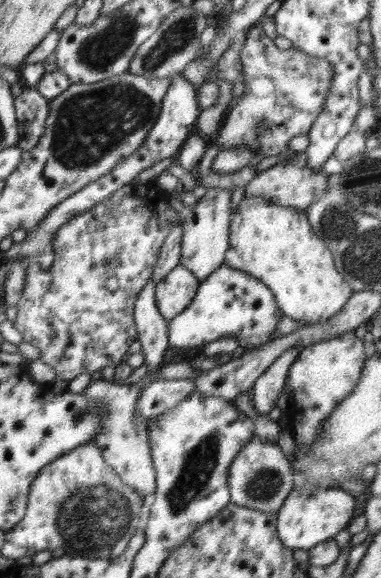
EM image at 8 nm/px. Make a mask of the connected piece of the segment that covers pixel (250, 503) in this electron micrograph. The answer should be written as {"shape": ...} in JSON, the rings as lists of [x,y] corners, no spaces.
{"shape":[[[258,436],[251,437],[243,445],[228,470],[230,502],[263,512],[278,511],[296,483],[294,466],[281,447],[277,443],[263,442]]]}

